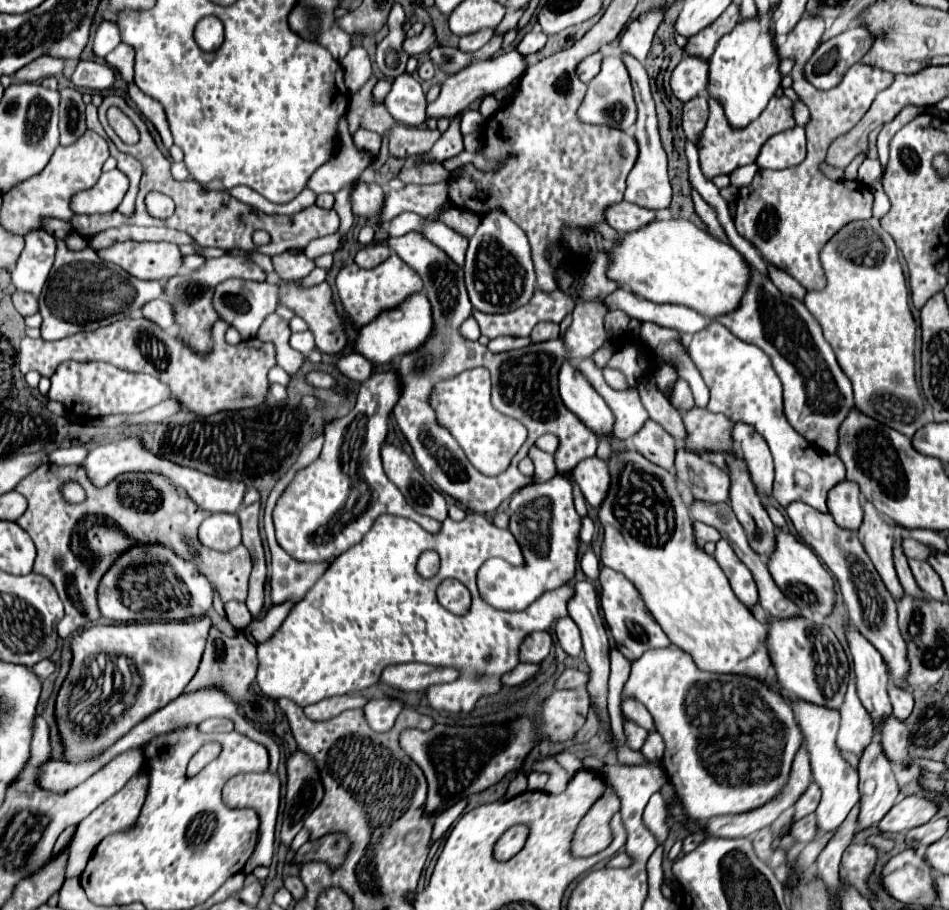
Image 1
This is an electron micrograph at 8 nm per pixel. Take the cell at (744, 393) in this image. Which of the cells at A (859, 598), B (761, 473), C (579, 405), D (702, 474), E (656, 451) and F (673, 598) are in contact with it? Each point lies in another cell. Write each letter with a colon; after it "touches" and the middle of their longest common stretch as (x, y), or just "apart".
A: touches (809, 506)
B: touches (767, 446)
C: apart
D: apart
E: apart
F: apart

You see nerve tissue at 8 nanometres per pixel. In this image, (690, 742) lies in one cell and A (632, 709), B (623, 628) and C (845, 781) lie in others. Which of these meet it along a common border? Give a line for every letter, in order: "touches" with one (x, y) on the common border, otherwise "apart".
A: touches (645, 708)
B: touches (649, 649)
C: touches (795, 719)

